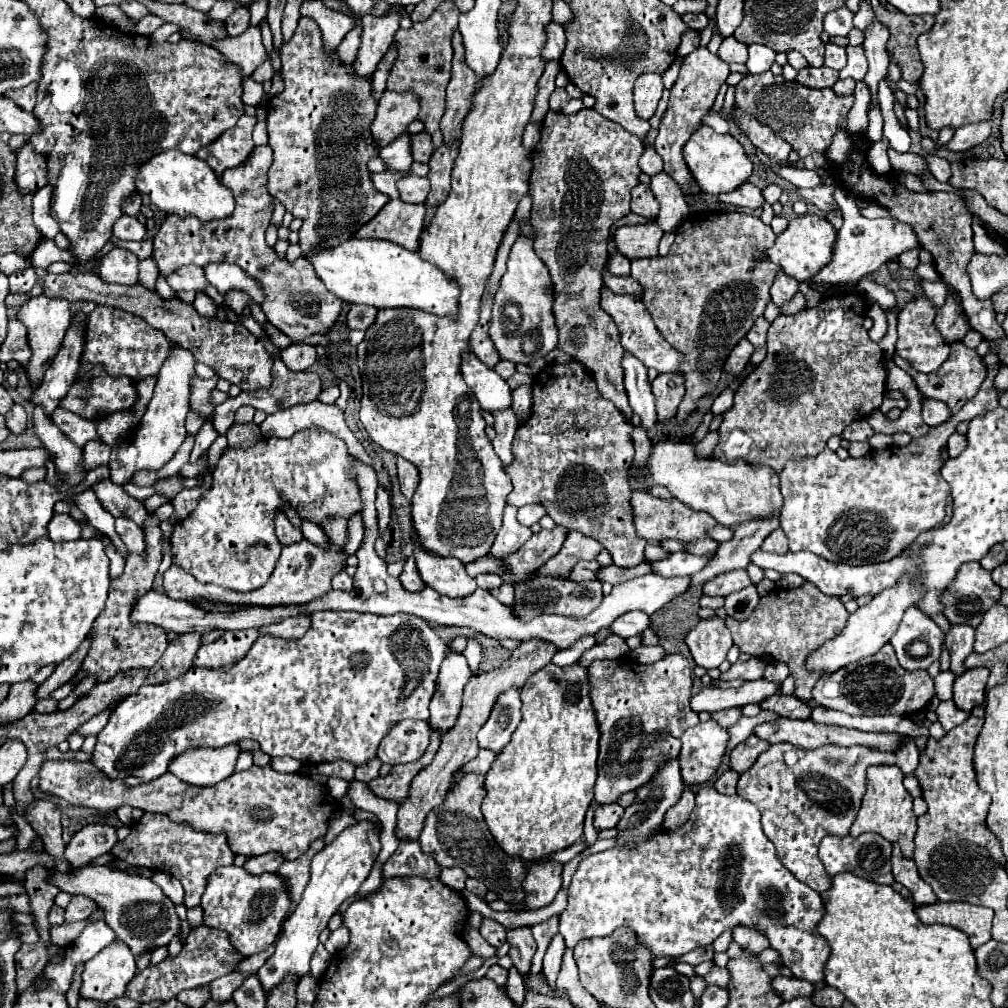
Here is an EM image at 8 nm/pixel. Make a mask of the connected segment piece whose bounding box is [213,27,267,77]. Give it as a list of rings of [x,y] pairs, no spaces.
[[[249,27],[245,33],[237,37],[225,37],[219,41],[213,41],[213,47],[221,51],[229,61],[237,63],[245,77],[249,77],[267,59],[267,51],[261,41],[259,27]]]

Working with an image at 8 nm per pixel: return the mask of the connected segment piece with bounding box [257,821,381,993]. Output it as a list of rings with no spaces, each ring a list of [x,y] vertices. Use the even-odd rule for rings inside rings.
[[[357,821],[313,857],[311,879],[303,891],[303,897],[295,907],[295,911],[285,919],[281,935],[275,941],[275,953],[257,971],[257,977],[267,993],[271,993],[277,985],[281,985],[289,975],[293,977],[293,981],[299,981],[301,977],[311,973],[309,963],[315,953],[315,947],[319,945],[319,933],[327,927],[327,921],[339,909],[339,905],[349,897],[353,897],[359,891],[361,883],[367,879],[375,863],[375,857],[381,851],[379,837],[381,837],[381,827],[377,823]]]

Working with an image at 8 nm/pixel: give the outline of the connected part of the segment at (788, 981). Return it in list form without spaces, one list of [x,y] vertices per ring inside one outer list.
[[[777,975],[777,977],[773,977],[771,987],[783,1001],[789,1001],[791,997],[797,997],[797,995],[807,995],[807,997],[813,995],[813,985],[809,981],[797,979],[797,977]]]

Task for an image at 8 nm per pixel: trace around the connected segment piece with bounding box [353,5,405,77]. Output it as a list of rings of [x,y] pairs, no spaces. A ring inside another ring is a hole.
[[[391,5],[391,11],[381,17],[373,17],[373,15],[363,17],[361,47],[353,65],[357,75],[363,77],[373,75],[377,63],[385,55],[387,47],[393,43],[393,37],[399,29],[399,21],[403,19],[403,15],[405,15],[403,5]]]

